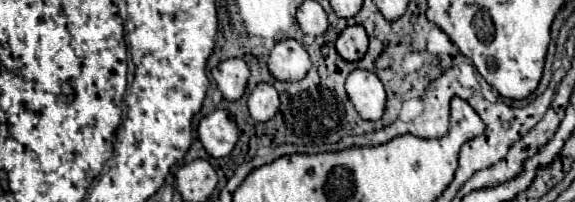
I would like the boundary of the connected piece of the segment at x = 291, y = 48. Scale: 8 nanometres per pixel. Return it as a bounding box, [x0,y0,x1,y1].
[267,39,311,81]

